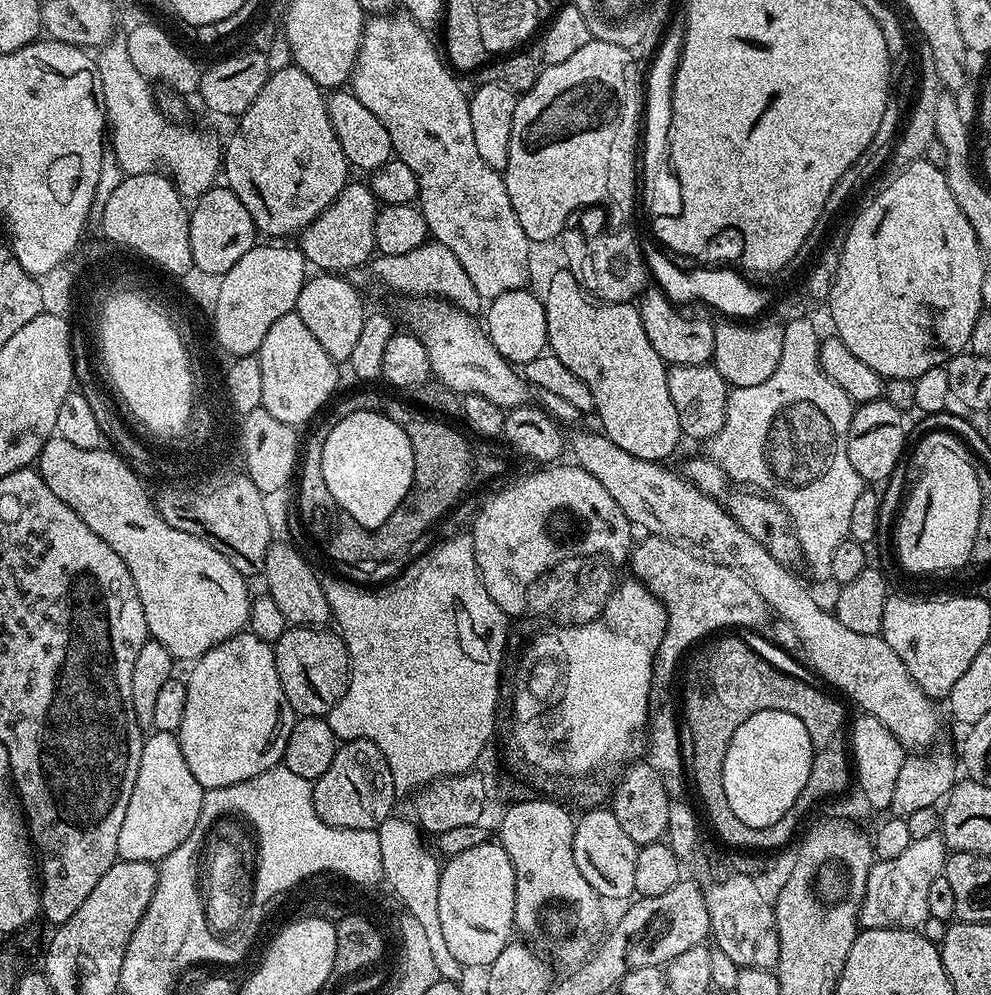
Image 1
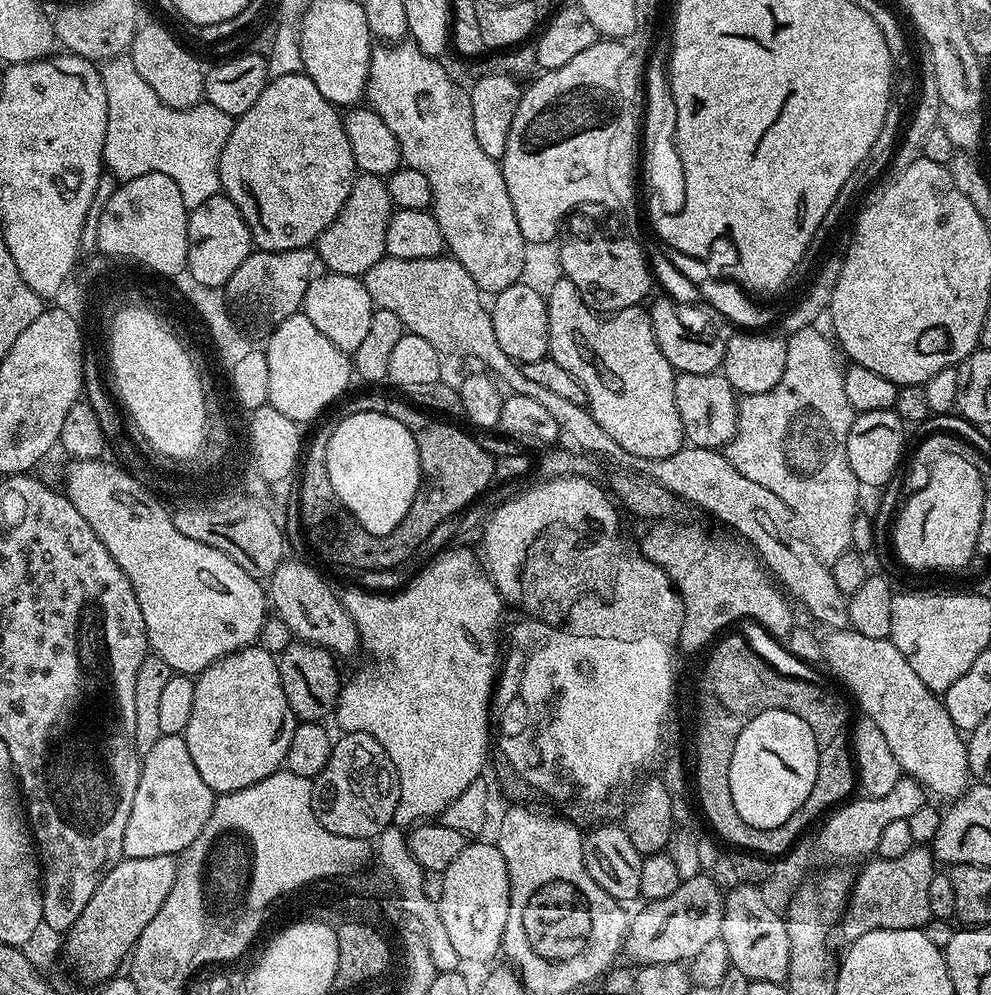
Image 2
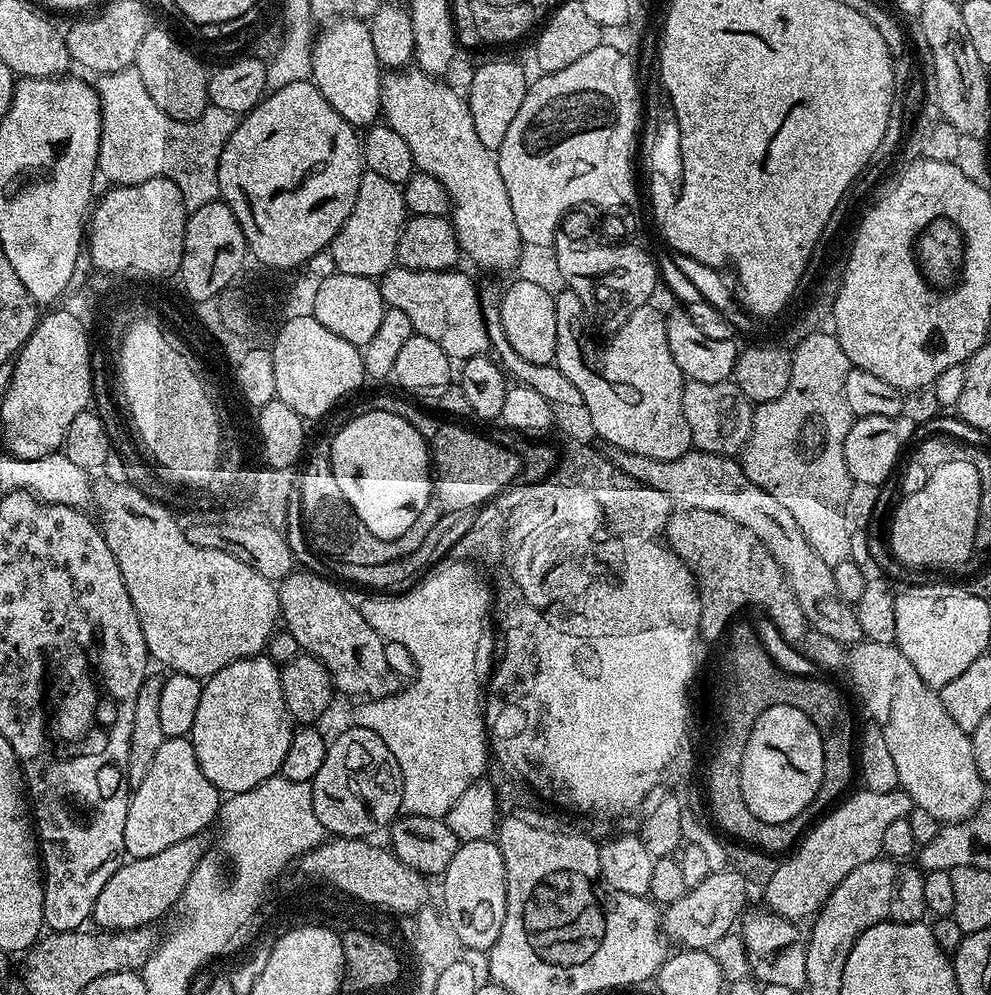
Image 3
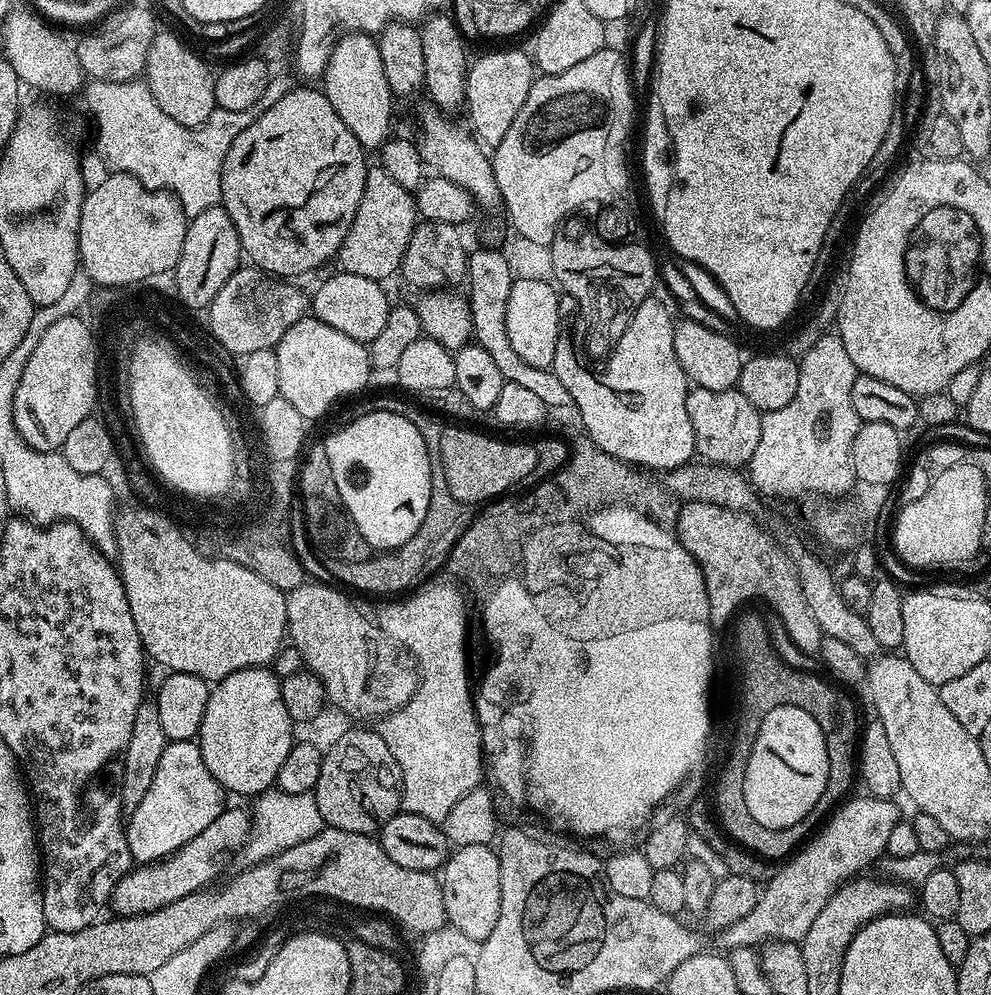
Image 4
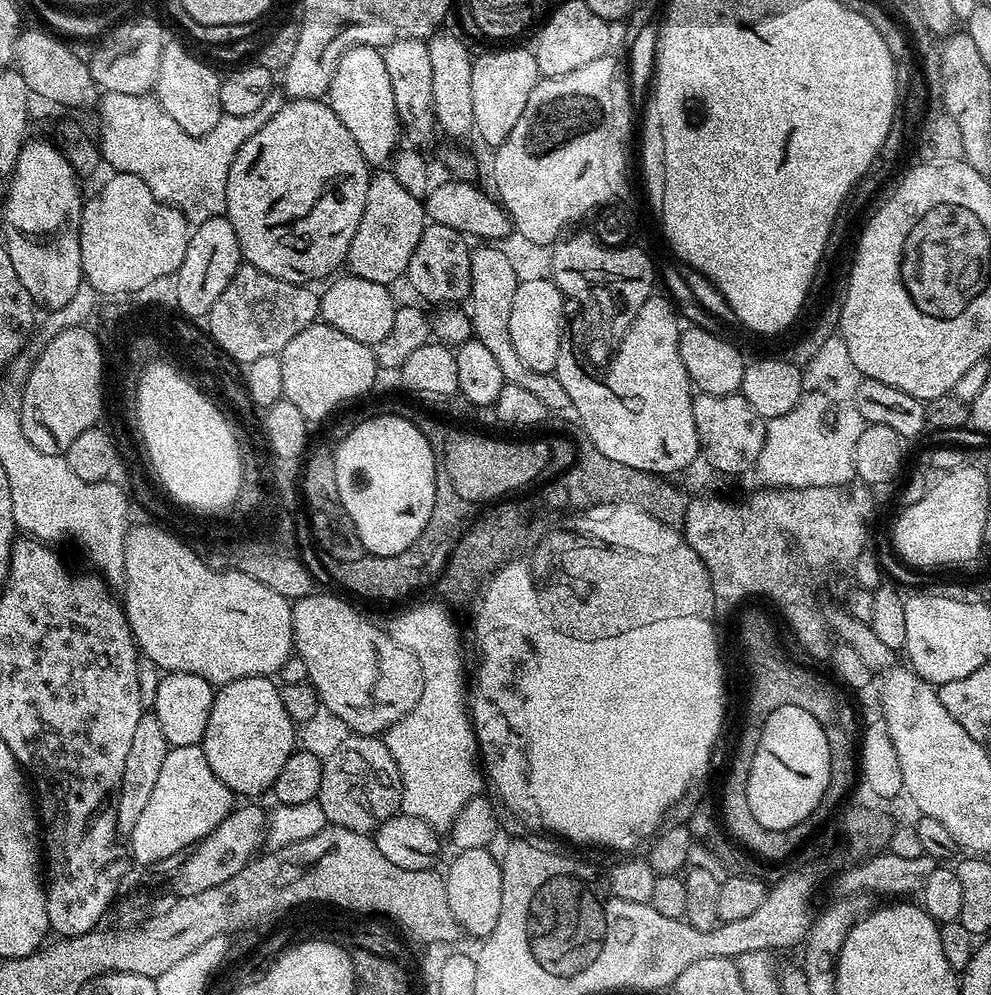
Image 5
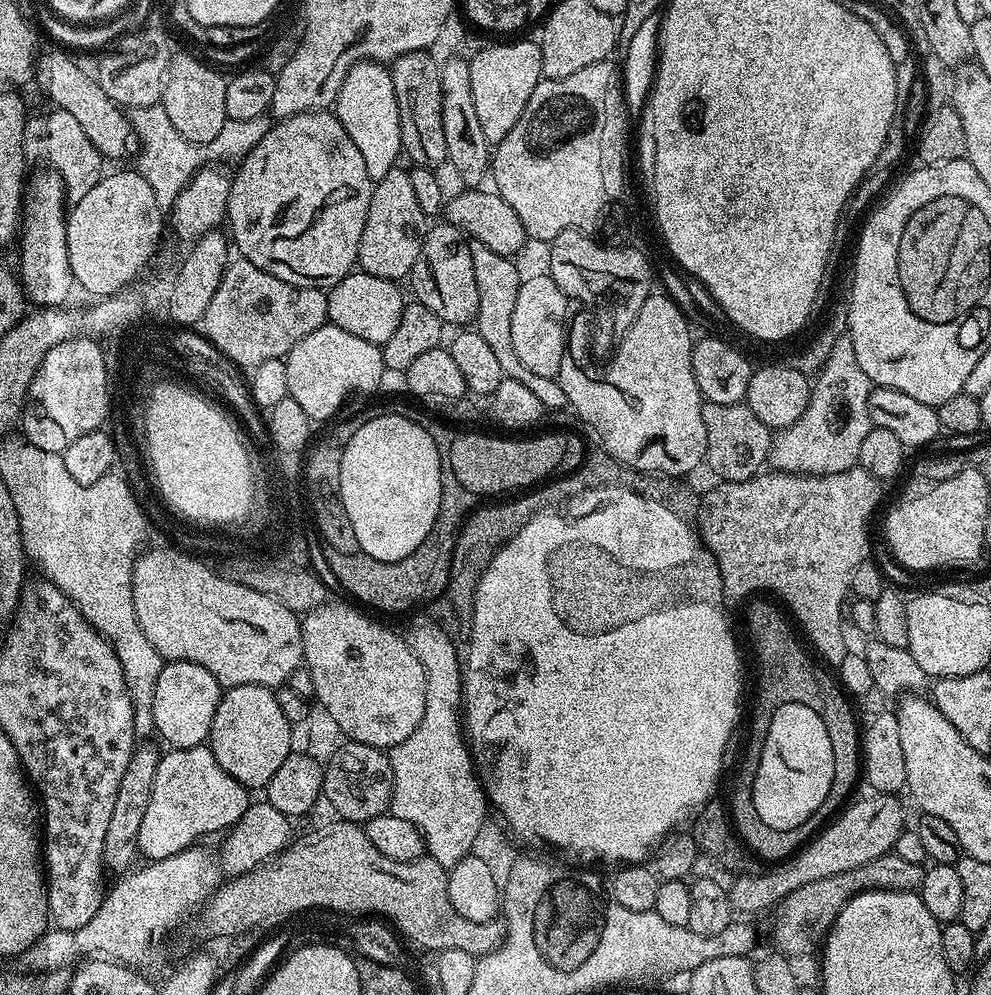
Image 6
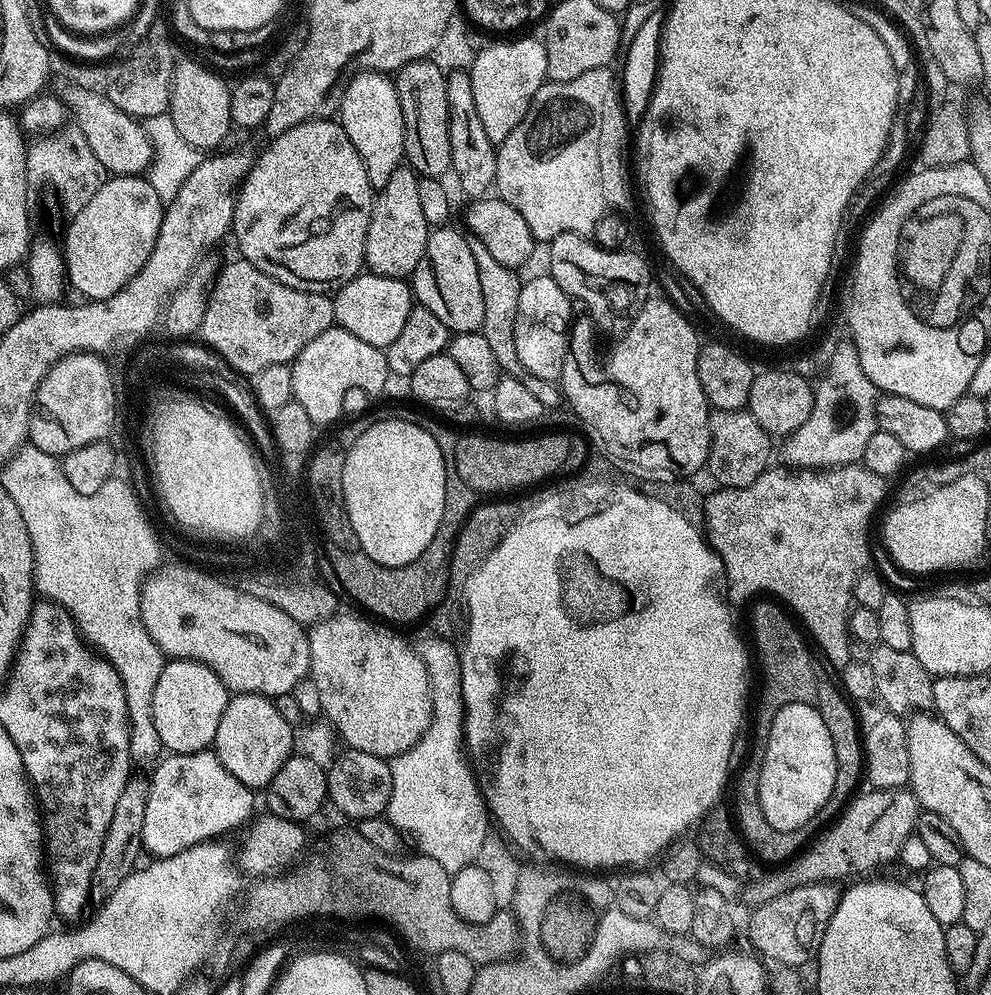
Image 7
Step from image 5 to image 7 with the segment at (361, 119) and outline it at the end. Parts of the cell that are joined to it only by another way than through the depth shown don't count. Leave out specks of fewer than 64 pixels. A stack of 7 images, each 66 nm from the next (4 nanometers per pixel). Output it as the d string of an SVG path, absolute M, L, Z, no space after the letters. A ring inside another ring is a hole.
M357 71L344 85L338 123L346 130L346 138L354 142L354 150L358 150L362 166L366 166L372 189L384 188L390 182L390 174L404 160L404 119L395 79L382 72Z

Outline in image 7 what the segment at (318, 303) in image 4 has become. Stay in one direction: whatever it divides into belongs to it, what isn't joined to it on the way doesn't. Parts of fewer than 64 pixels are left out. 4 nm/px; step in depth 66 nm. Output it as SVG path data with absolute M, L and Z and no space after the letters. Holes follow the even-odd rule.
M361 274L338 289L332 305L339 327L354 334L354 338L362 338L362 342L383 350L398 338L406 318L410 318L410 310L414 307L412 285L401 277Z

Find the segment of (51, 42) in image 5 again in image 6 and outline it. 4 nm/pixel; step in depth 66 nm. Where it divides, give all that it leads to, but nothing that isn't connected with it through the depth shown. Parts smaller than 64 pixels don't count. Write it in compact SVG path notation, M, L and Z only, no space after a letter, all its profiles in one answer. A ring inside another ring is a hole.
M64 50L39 53L34 69L34 84L37 84L55 107L67 114L74 114L90 142L97 147L105 161L124 160L127 156L135 157L138 152L138 141L132 121L126 115L125 109L106 96L95 75L83 72L69 53Z

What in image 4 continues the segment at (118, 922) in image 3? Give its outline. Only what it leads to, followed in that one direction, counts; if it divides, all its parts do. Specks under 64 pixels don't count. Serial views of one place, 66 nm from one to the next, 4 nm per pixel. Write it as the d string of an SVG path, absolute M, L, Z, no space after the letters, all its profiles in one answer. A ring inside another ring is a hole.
M225 807L224 811L202 830L186 846L176 852L156 860L152 864L142 864L133 867L131 872L120 879L118 886L114 886L110 908L117 917L141 916L147 912L158 910L162 906L170 906L170 902L178 902L178 898L186 898L191 892L207 889L208 884L228 864L232 852L245 847L250 831L250 816L240 808Z

